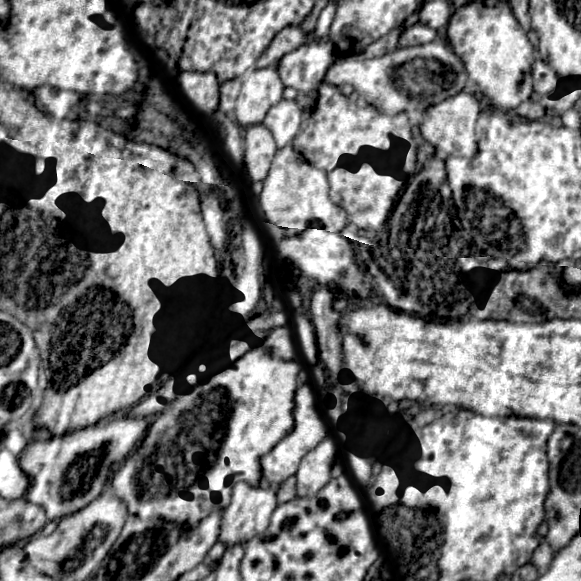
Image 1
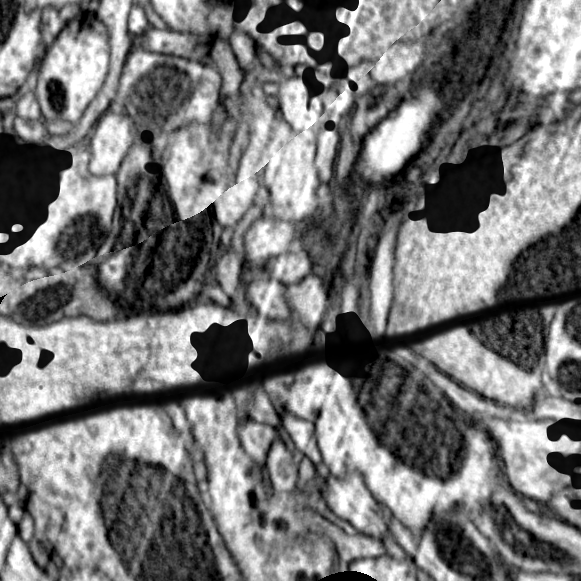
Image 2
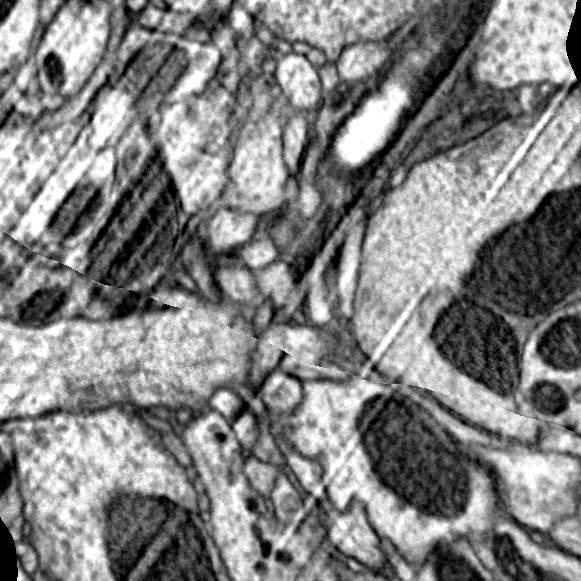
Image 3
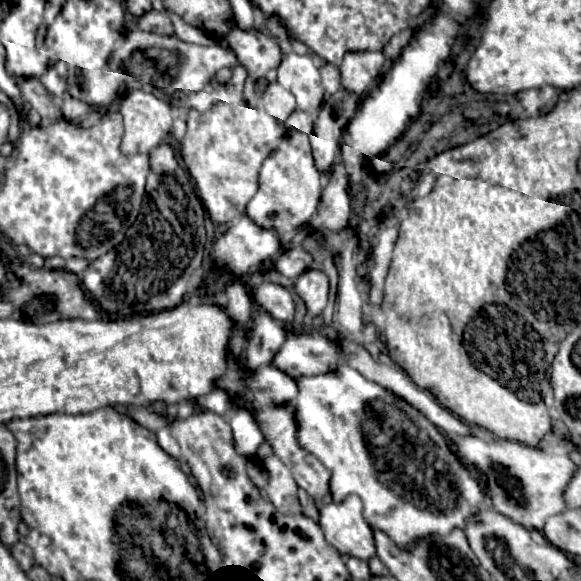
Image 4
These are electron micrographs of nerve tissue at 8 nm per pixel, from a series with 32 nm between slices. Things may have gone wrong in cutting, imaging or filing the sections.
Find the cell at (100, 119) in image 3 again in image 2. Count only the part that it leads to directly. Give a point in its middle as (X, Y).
(114, 133)

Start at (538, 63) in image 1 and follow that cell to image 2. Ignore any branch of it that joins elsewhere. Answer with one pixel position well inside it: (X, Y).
(27, 109)

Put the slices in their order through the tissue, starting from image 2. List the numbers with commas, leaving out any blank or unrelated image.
2, 3, 4, 1

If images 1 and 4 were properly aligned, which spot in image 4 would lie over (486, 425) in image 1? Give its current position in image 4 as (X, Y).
(77, 424)

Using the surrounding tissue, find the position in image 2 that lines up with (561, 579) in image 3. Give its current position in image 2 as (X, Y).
(558, 550)

